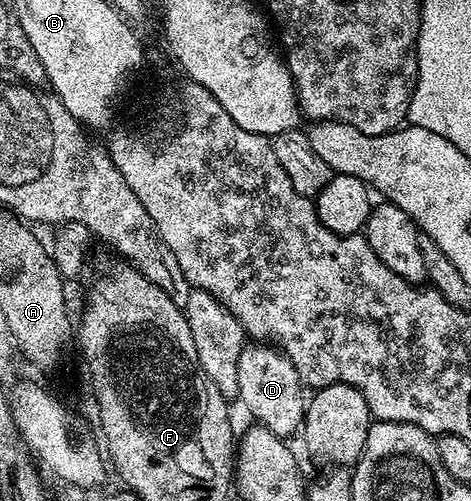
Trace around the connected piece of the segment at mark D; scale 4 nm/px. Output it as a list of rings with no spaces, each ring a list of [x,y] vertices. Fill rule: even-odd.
[[[246,343],[239,355],[239,391],[236,400],[245,404],[256,424],[267,427],[276,437],[292,438],[293,432],[305,424],[306,394],[301,394],[303,382],[295,363],[269,343]]]

